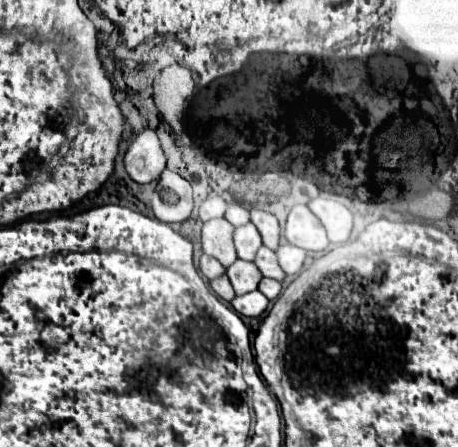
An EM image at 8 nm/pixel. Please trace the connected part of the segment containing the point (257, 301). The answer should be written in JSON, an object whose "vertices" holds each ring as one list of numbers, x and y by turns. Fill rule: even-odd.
{"vertices":[[251,291,247,295,237,295,233,301,231,301,233,309,245,317,257,317,261,315,267,305,269,305,269,299,261,293,261,291]]}

